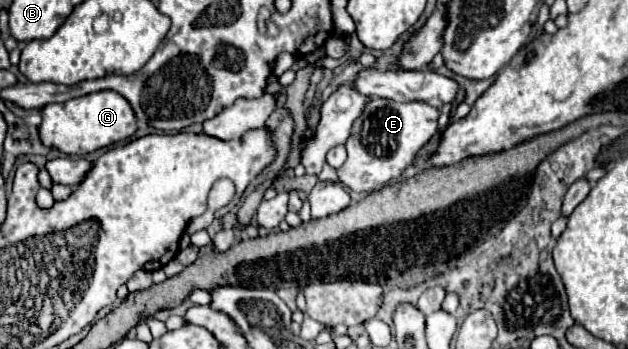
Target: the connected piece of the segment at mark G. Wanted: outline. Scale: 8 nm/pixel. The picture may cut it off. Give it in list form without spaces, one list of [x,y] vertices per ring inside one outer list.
[[[102,90],[94,94],[86,94],[74,100],[68,100],[64,104],[48,104],[40,110],[42,124],[40,124],[40,140],[48,148],[58,148],[64,154],[72,156],[86,156],[94,150],[108,148],[116,142],[122,142],[138,130],[134,110],[130,108],[130,102],[114,92],[114,90]]]

